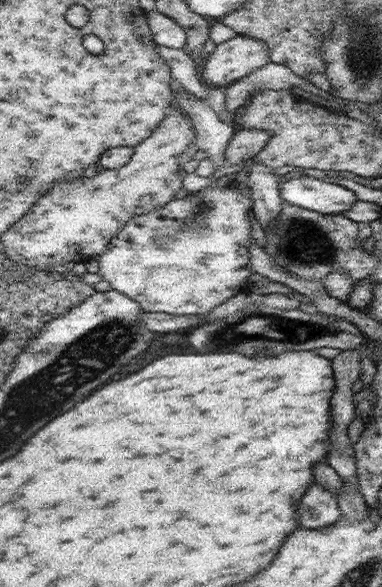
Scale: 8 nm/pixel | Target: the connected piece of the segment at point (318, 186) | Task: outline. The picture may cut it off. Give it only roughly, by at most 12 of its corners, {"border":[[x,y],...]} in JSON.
{"border":[[320,174],[280,182],[284,202],[327,215],[358,200]]}

